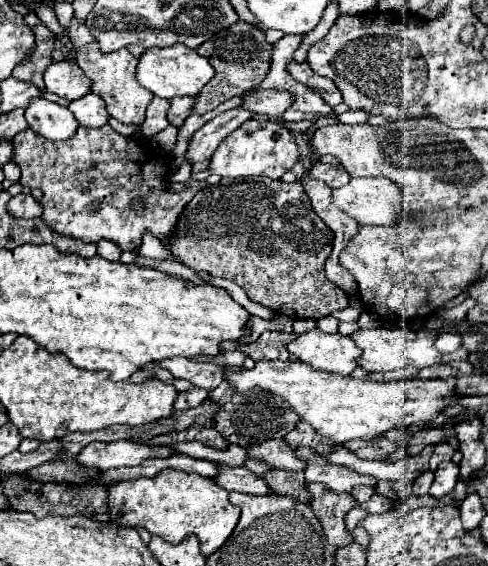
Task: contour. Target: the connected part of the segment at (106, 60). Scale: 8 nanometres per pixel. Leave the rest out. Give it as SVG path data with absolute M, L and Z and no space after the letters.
M98 42L86 44L76 50L76 62L82 68L82 72L92 80L92 92L104 96L110 116L124 122L124 124L130 124L130 122L142 124L146 106L154 98L154 96L150 96L150 92L146 92L146 88L142 88L138 84L134 60L138 60L138 58L134 58L126 48L120 48L110 54L102 54Z

